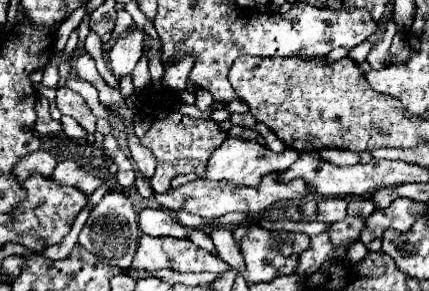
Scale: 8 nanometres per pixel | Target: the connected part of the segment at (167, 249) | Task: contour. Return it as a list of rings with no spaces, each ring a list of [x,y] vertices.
[[[142,235],[132,261],[132,269],[158,271],[162,267],[170,267],[176,271],[194,271],[194,273],[198,271],[224,273],[230,265],[226,265],[220,257],[214,257],[208,251],[196,247],[188,239]]]

